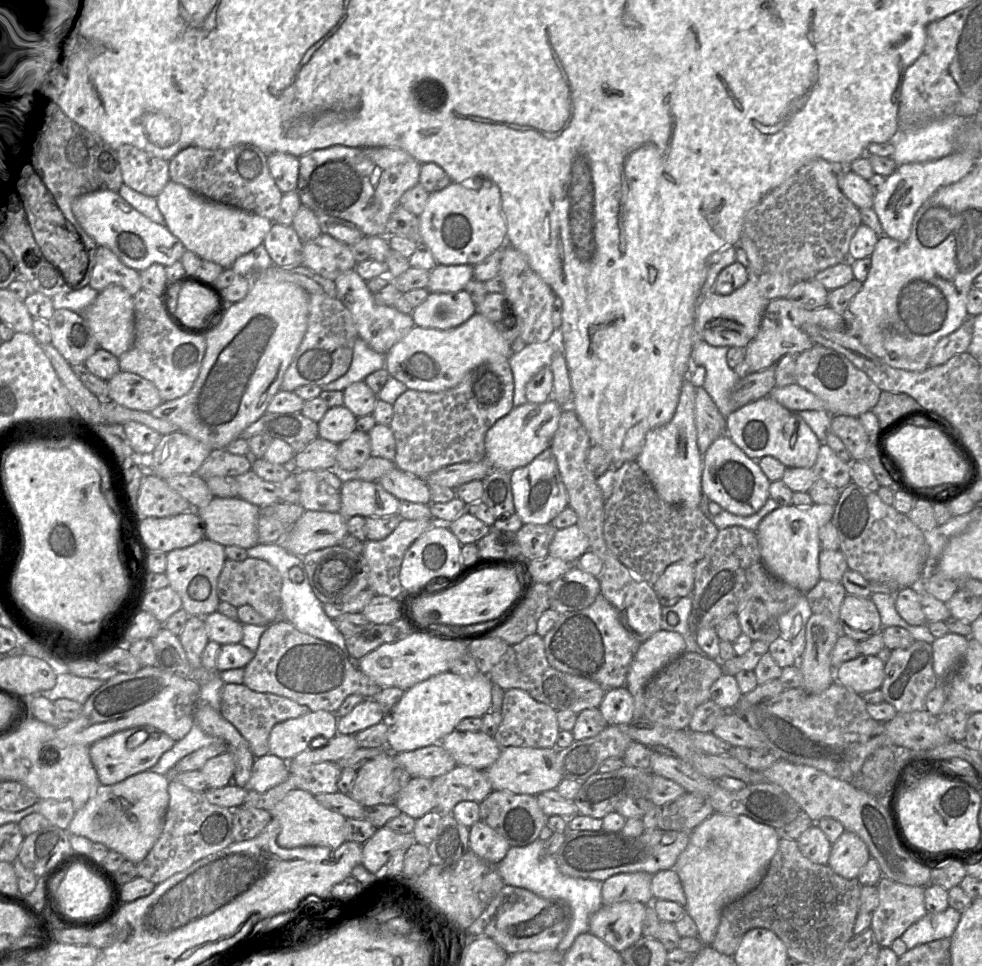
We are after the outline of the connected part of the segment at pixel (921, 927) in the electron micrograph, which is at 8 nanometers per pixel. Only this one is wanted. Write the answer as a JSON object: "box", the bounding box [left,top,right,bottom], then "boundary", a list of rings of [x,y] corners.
{"box":[901,907,961,949],"boundary":[[[948,907],[940,913],[927,913],[913,923],[901,936],[908,949],[942,938],[950,938],[961,918],[961,913]]]}

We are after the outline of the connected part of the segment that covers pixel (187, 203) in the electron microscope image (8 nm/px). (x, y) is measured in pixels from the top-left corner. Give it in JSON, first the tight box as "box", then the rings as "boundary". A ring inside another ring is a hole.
{"box":[156,181,274,268],"boundary":[[[172,181],[166,184],[156,201],[165,226],[181,241],[185,249],[195,253],[201,260],[212,261],[223,268],[231,268],[237,258],[263,244],[274,222],[239,208],[205,199]]]}

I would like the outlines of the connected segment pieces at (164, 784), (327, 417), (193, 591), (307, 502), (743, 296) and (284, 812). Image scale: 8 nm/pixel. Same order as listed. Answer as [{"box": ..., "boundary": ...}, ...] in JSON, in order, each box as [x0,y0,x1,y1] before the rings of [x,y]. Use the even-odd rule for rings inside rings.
[{"box":[67,770,169,864],"boundary":[[[147,770],[117,784],[100,784],[95,795],[76,811],[67,832],[102,843],[122,854],[126,860],[138,864],[162,833],[169,804],[169,783],[169,776]]]},{"box":[317,405,357,444],"boundary":[[[343,405],[329,408],[317,422],[319,437],[339,444],[356,430],[356,420],[357,417]]]},{"box":[165,538,226,617],"boundary":[[[204,538],[191,546],[174,549],[166,554],[165,574],[169,580],[169,586],[180,596],[182,608],[189,616],[205,617],[217,611],[220,602],[217,584],[226,560],[225,547]]]},{"box":[297,470,342,512],"boundary":[[[297,470],[300,485],[299,505],[305,510],[339,512],[342,474],[335,470]]]},{"box":[695,276,769,348],"boundary":[[[751,276],[742,287],[729,295],[710,294],[698,304],[695,310],[696,339],[715,347],[746,348],[758,333],[769,302],[759,291],[757,279]]]},{"box":[270,789,346,848],"boundary":[[[301,789],[290,791],[274,806],[270,813],[272,818],[277,819],[280,824],[277,844],[282,848],[301,846],[337,848],[346,841],[344,837],[346,818],[323,807],[308,791]]]}]

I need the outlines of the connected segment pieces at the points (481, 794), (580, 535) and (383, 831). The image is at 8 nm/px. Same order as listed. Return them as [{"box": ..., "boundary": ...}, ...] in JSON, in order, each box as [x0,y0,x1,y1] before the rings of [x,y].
[{"box":[432,765,494,814],"boundary":[[[457,765],[453,770],[432,780],[433,792],[436,797],[436,809],[442,814],[451,814],[453,808],[462,801],[482,802],[494,790],[486,777],[485,771],[463,765]]]},{"box":[549,524,588,563],"boundary":[[[577,524],[557,530],[549,545],[550,556],[569,563],[576,563],[588,550],[588,539]]]},{"box":[361,827,414,875],"boundary":[[[387,827],[378,828],[362,845],[361,865],[375,875],[381,874],[394,851],[408,850],[414,843],[412,834],[397,833]]]}]

